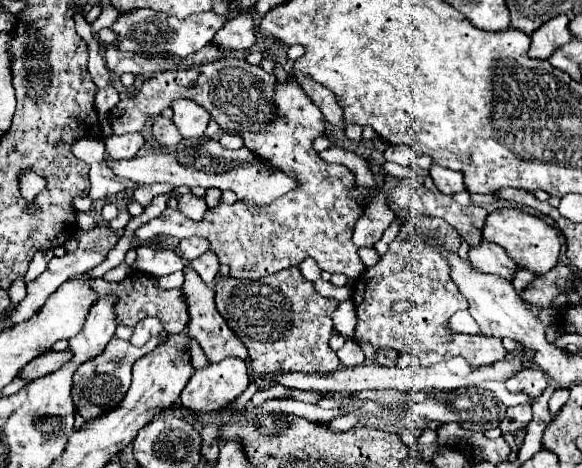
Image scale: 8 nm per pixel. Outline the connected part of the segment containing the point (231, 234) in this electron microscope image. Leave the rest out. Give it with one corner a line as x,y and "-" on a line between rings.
289,80
287,84
279,84
275,102
277,102
277,114
279,114
277,120
271,122
261,132
245,132
241,136
243,136
245,148
253,150
257,158
265,162
265,166
273,164
273,170
285,170
287,174
293,174
293,178
297,178
297,190
291,190
289,194
283,194
281,198
273,200
269,206
265,206
265,210
257,210
257,206
245,206
245,202
241,200
237,200
235,204
221,204
207,210
203,220
199,222
183,216
179,210
165,208
157,218
153,218
151,222
135,230
135,236
141,242
151,240
153,236
173,236
179,240
191,238
191,236
203,236
209,240
211,250
219,256
219,262
231,268
233,278
263,278
283,268
297,266
305,258
313,258
321,270
341,272
349,278
357,278
365,270
365,264
361,262
357,254
357,246
351,240
353,226
363,216
363,206
351,196
351,190
355,186
355,174
341,164
323,162
317,156
317,152
311,148
315,138
325,130
325,122
323,122
321,110
313,106
311,98
305,94
305,90
301,90
301,86
297,86
293,80

